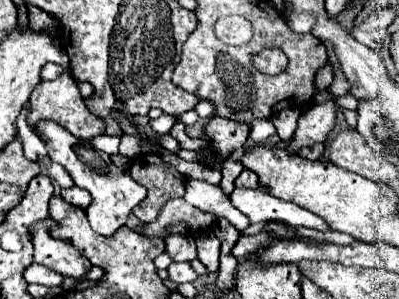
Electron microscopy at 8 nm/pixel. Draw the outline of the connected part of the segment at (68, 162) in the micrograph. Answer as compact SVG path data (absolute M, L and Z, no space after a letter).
M46 119L44 123L38 123L36 135L46 143L50 159L54 163L60 163L70 173L70 177L74 179L74 185L86 189L92 195L92 205L85 210L92 230L101 235L116 233L118 227L126 223L126 217L130 215L130 211L146 197L146 189L140 183L136 183L128 175L128 171L118 169L106 153L96 151L90 145L90 141L74 137L70 131L62 129L62 125L54 121Z

